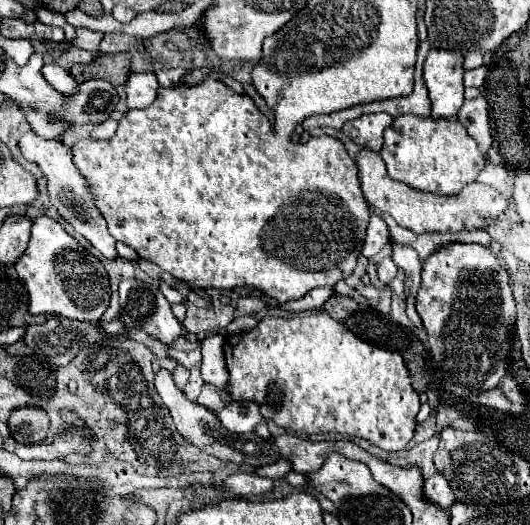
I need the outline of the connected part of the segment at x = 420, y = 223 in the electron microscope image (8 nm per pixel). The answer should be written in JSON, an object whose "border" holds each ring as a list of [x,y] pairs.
{"border":[[[363,149],[359,151],[355,161],[359,169],[361,189],[363,189],[367,203],[381,213],[389,213],[399,225],[415,233],[457,233],[457,231],[483,229],[487,219],[495,219],[507,209],[507,199],[499,191],[481,183],[471,183],[459,195],[453,195],[453,197],[433,195],[433,193],[417,191],[401,181],[391,179],[387,175],[381,155],[375,151]]]}

